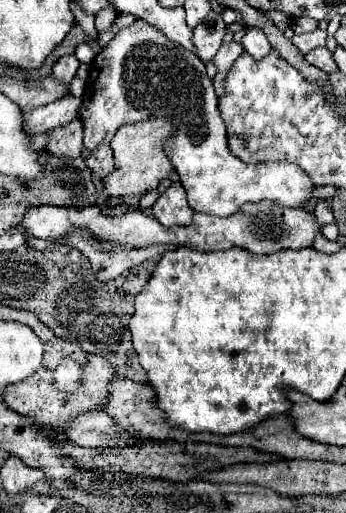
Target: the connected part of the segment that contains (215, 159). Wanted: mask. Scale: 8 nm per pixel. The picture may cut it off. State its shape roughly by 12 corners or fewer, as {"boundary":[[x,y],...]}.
{"boundary":[[142,19],[94,57],[84,147],[162,117],[194,211],[316,201],[296,163],[230,153],[204,63]]}

